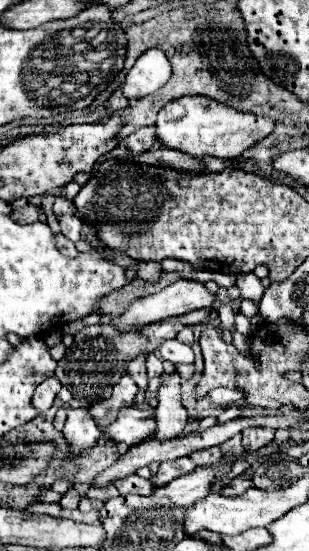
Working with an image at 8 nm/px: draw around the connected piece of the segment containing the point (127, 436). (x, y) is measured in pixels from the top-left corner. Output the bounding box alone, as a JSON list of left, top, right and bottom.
[108,408,156,446]

